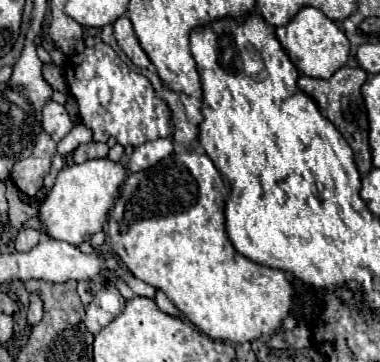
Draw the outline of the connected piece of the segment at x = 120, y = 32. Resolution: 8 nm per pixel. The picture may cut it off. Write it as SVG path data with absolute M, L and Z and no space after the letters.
M122 16L114 22L114 36L118 40L118 46L124 50L124 54L132 60L132 64L136 64L138 68L148 68L150 66L150 60L148 60L146 52L142 50L128 16Z

